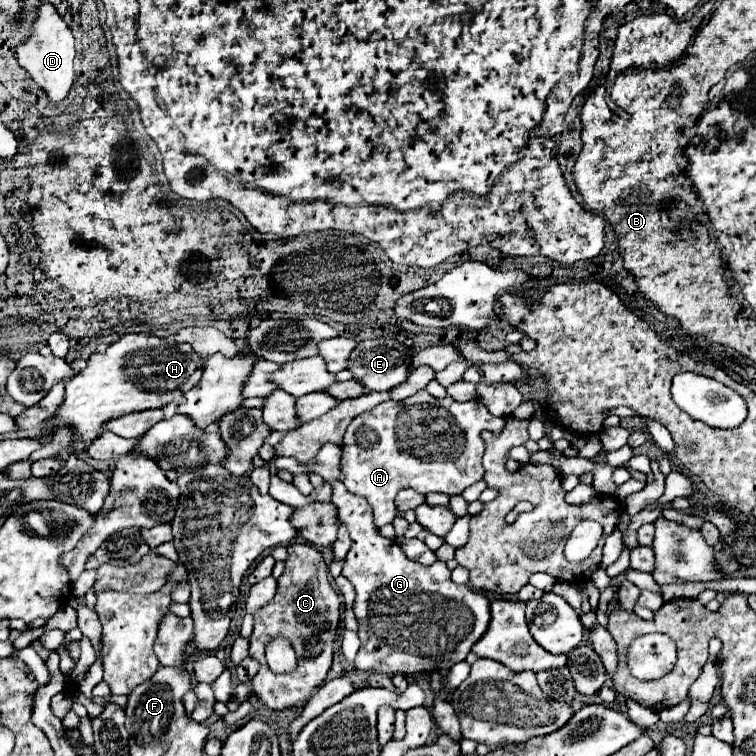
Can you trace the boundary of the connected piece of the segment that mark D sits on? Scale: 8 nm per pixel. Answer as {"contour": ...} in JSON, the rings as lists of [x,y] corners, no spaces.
{"contour":[[[41,3],[39,17],[33,23],[33,35],[25,45],[17,47],[17,61],[19,67],[23,67],[31,75],[31,79],[45,91],[51,107],[57,107],[57,103],[61,103],[67,97],[69,89],[73,87],[75,79],[73,59],[75,59],[75,41],[69,25],[59,17],[57,9],[51,3]]]}

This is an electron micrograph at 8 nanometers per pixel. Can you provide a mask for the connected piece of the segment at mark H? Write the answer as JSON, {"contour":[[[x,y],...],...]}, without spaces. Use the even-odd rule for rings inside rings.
{"contour":[[[147,333],[123,335],[119,341],[109,345],[105,353],[93,353],[87,361],[87,367],[65,383],[65,399],[59,405],[57,413],[43,425],[43,429],[49,433],[55,433],[59,427],[71,427],[73,429],[73,451],[83,453],[103,433],[103,425],[107,421],[129,415],[129,413],[145,411],[145,409],[165,407],[169,401],[177,399],[179,391],[181,393],[189,391],[199,381],[201,371],[203,371],[203,359],[195,351],[191,351],[187,343],[163,345],[163,339],[155,335],[147,335]]]}

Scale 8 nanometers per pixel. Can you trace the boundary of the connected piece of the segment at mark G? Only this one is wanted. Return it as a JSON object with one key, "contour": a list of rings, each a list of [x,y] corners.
{"contour":[[[329,481],[333,487],[333,505],[339,511],[339,519],[347,525],[353,545],[345,557],[343,577],[351,581],[357,591],[355,597],[355,617],[359,621],[359,639],[361,649],[355,657],[355,667],[359,673],[433,673],[449,671],[455,663],[465,661],[471,647],[483,637],[491,621],[491,601],[469,589],[467,585],[457,585],[451,581],[451,571],[443,561],[435,561],[431,567],[423,567],[405,557],[401,547],[393,539],[385,539],[373,523],[371,505],[365,497],[353,495],[345,489],[341,481]]]}

